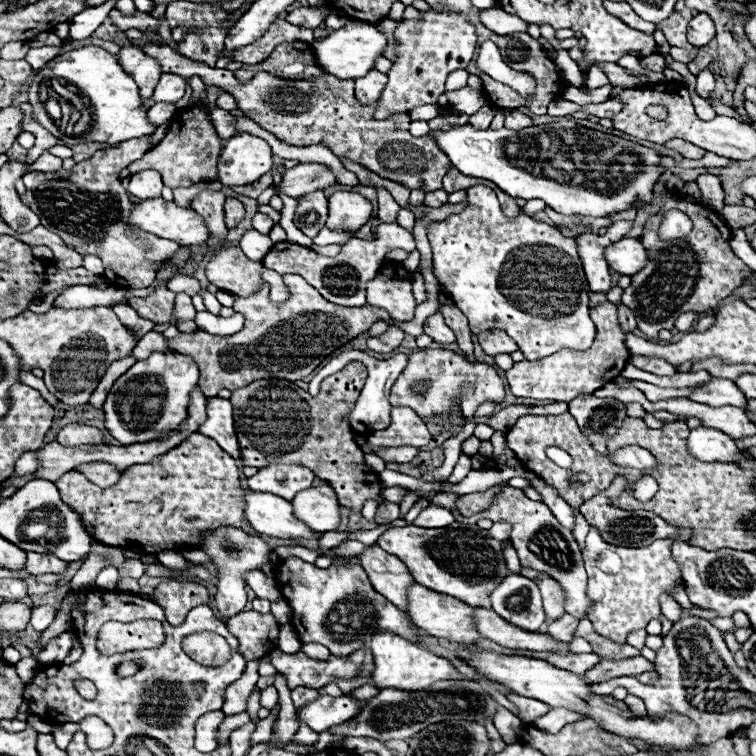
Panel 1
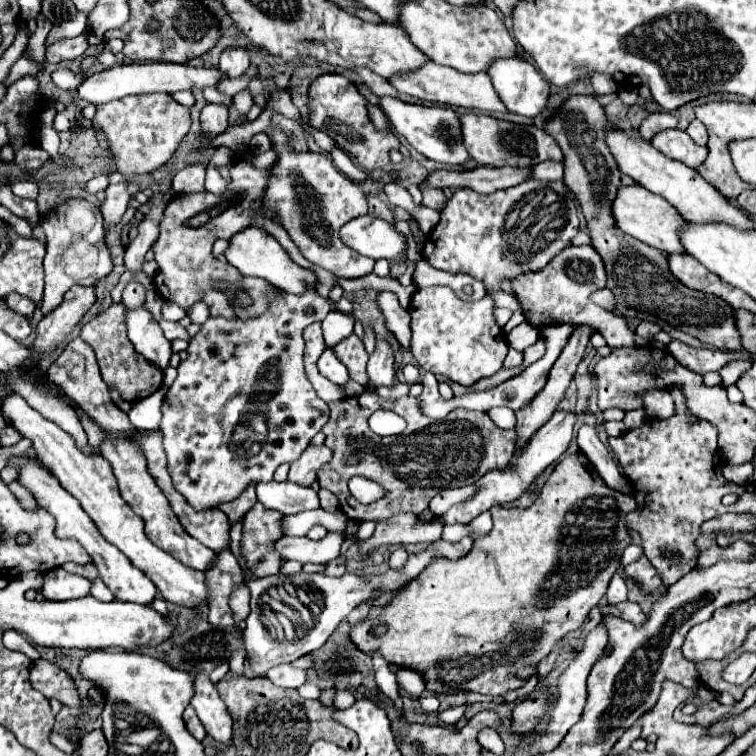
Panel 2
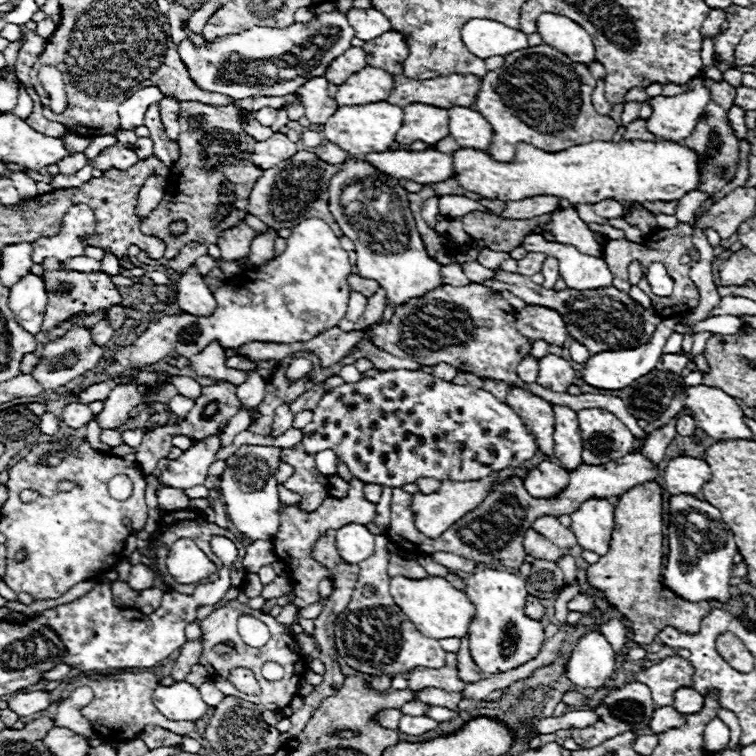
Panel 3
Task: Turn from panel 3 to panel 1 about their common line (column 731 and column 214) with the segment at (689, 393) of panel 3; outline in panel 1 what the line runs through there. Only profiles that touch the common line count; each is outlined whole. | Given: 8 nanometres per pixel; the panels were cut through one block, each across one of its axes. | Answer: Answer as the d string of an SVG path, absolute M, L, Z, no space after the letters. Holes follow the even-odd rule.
M220 396L206 398L206 422L200 424L198 432L214 438L220 448L224 448L232 458L240 458L240 446L234 432L234 418L232 418L232 404Z

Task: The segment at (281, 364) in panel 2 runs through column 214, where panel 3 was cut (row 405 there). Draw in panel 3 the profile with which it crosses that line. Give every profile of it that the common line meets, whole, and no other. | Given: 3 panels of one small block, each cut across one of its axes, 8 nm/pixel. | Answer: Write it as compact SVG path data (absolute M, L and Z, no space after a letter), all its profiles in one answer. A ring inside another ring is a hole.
M388 370L388 372L380 372L374 378L362 378L360 382L354 384L342 384L330 392L326 392L322 396L322 400L318 402L318 406L314 408L314 416L312 422L302 430L302 446L308 454L318 454L320 450L334 450L334 454L346 464L348 472L358 478L364 480L364 484L378 484L378 486L390 486L390 488L398 488L398 486L406 486L416 482L418 478L434 478L434 480L452 480L452 482L468 482L468 480L480 480L486 478L492 472L504 470L504 468L514 468L514 466L522 466L528 458L532 458L538 448L536 442L532 440L532 436L526 432L520 416L504 402L500 402L496 396L492 396L490 392L482 390L482 388L474 388L474 386L458 386L446 380L440 380L432 374L420 372L420 370Z

